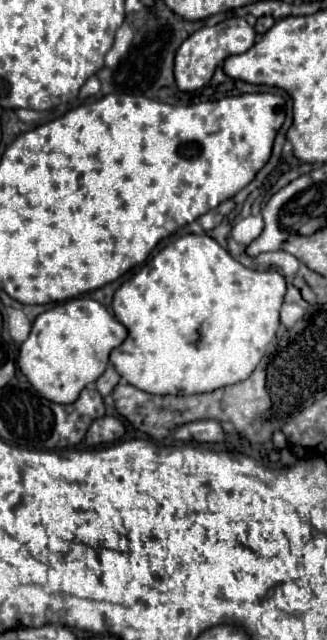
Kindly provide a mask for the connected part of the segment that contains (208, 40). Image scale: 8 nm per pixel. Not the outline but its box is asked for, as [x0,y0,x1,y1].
[175,17,255,91]

